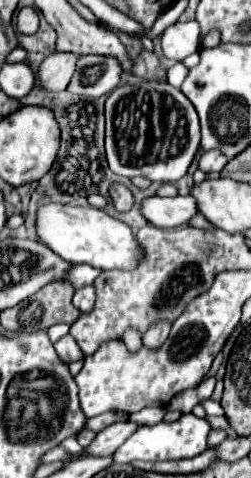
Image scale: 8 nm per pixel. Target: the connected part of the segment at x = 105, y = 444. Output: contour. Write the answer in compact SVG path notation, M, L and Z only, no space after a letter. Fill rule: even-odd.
M133 421L109 425L107 429L97 433L95 441L85 449L85 455L97 455L97 457L113 455L135 433L135 429L139 429L139 423Z

